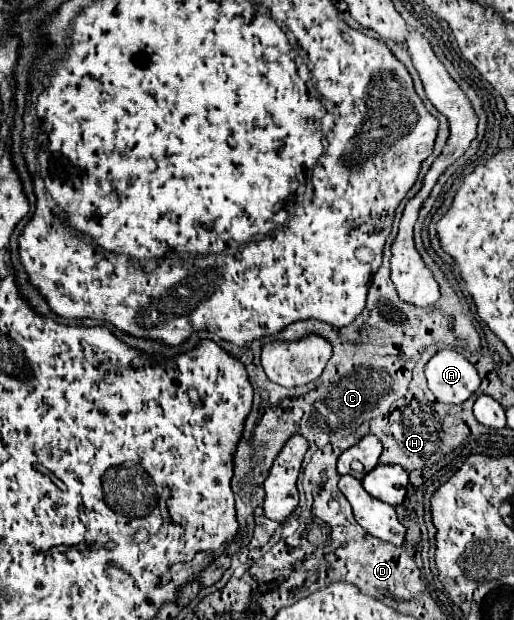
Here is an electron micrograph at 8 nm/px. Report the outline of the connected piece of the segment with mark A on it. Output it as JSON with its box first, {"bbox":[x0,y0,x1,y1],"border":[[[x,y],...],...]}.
{"bbox":[426,348,480,404],"border":[[[452,348],[438,350],[426,364],[428,388],[440,402],[462,404],[480,386],[476,366]]]}

